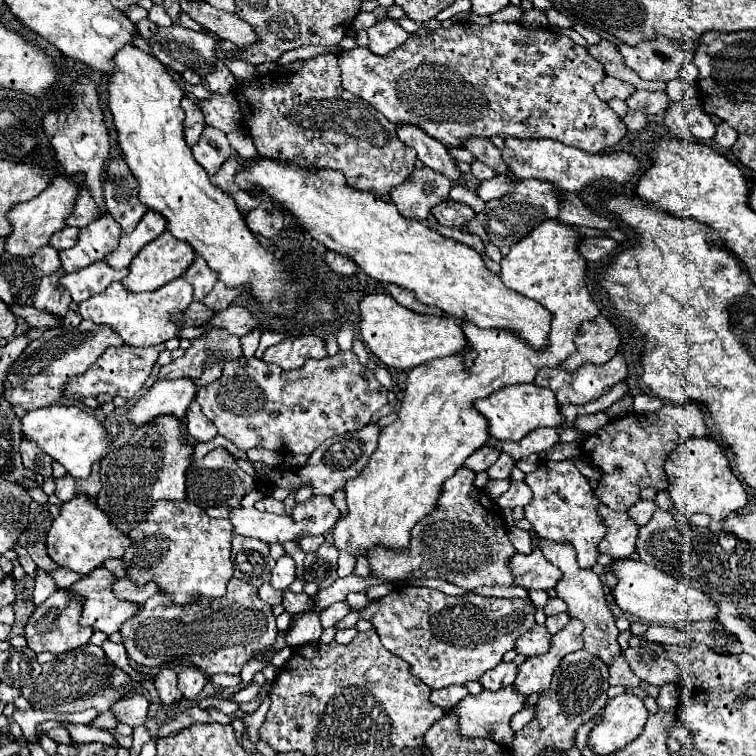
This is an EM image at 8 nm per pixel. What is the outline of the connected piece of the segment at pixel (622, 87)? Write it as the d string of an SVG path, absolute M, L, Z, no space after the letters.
M604 75L604 79L600 83L594 85L594 91L596 95L602 99L602 101L610 101L610 99L626 99L632 91L634 91L634 85L630 83L624 83L616 77L610 77L610 75Z

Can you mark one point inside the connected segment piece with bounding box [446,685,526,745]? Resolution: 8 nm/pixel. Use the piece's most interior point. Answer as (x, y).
(487, 715)

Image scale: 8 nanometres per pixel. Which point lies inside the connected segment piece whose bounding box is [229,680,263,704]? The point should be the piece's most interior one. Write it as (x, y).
(249, 692)

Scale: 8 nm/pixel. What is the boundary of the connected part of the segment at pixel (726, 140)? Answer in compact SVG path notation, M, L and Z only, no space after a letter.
M718 123L716 125L716 137L714 137L714 141L720 147L732 147L736 143L736 137L738 137L738 133L732 127L728 127L726 123Z

